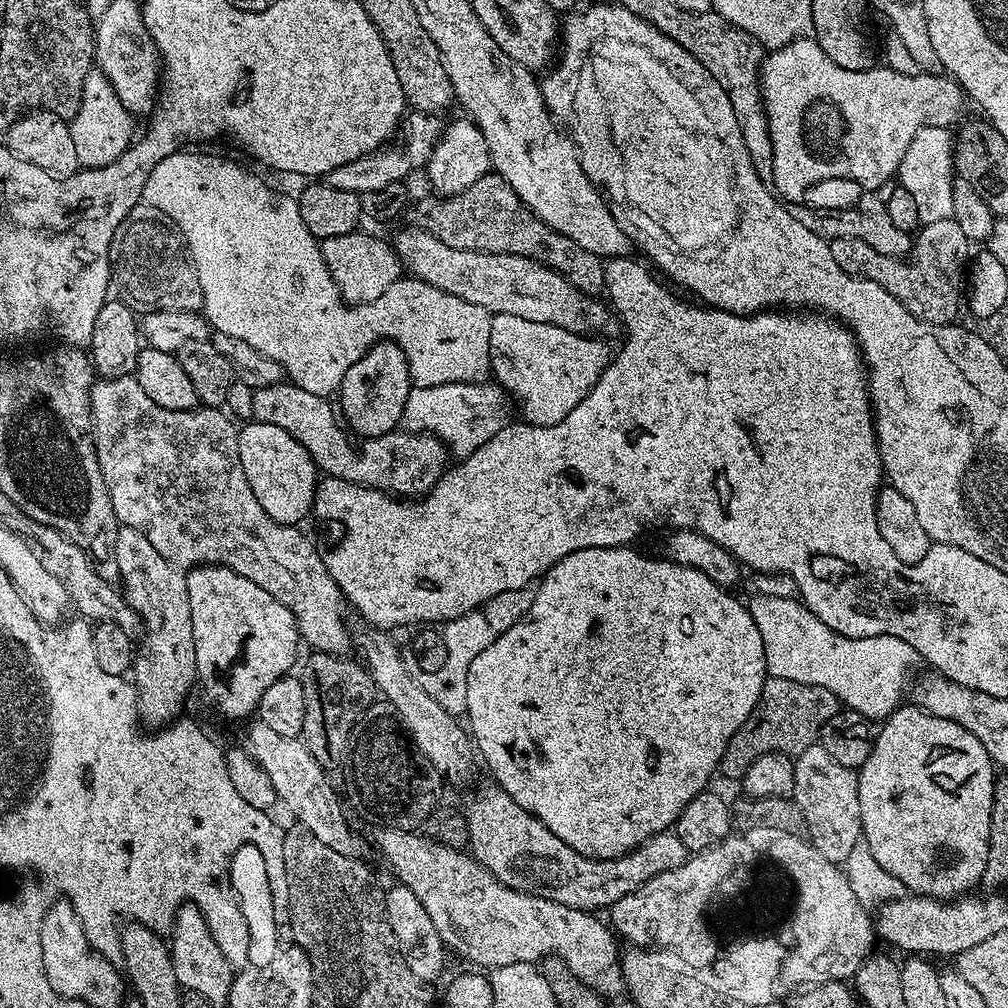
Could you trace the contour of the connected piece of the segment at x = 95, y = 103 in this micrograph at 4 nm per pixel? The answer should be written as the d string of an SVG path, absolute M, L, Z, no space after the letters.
M103 74L88 75L82 90L81 106L70 120L80 168L98 168L118 159L133 143L132 120L133 117L121 106L112 83Z

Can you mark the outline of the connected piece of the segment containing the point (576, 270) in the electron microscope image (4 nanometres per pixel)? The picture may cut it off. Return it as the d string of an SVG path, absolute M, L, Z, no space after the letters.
M489 174L474 182L465 192L447 198L424 200L411 209L415 227L434 234L446 246L465 248L471 252L501 252L518 254L537 260L560 272L578 291L599 297L604 292L604 265L601 257L582 250L570 238L558 234L533 214L514 194L501 176Z

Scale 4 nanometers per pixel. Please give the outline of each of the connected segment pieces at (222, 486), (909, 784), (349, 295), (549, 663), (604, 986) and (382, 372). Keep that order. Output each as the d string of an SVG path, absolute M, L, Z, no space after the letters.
M135 375L119 376L116 380L101 379L99 382L93 383L92 439L96 442L98 466L102 470L102 478L106 482L106 486L110 490L110 502L114 506L114 514L121 525L138 530L138 534L142 534L142 538L146 538L146 542L150 542L150 546L154 546L154 550L158 550L158 554L162 554L162 558L166 558L181 570L196 568L199 564L221 564L228 572L237 572L242 574L242 578L250 578L250 582L254 582L254 586L262 586L262 590L266 590L266 594L270 594L278 602L282 602L282 606L286 606L286 610L290 610L290 614L296 619L296 628L300 631L300 639L307 647L309 644L309 649L333 654L347 653L349 651L348 644L350 648L350 636L348 640L348 628L344 625L343 612L344 608L346 609L346 601L339 586L334 582L330 570L326 570L326 562L321 549L317 545L315 548L299 532L301 530L299 527L274 522L274 518L270 518L270 514L266 514L266 510L262 510L258 498L254 498L254 490L250 490L250 482L246 482L246 470L242 470L242 458L238 454L239 437L240 428L237 421L227 411L221 410L219 407L200 406L191 412L171 412L162 410L162 406L154 406L154 402L150 402L150 398L146 398L142 386L138 386Z
M901 706L887 717L884 729L875 733L870 758L858 769L858 802L862 806L862 833L863 843L870 846L870 854L874 854L874 859L878 861L878 866L882 870L890 870L898 882L902 882L905 889L914 896L926 896L930 900L937 902L951 902L965 894L971 893L972 888L981 879L985 879L988 870L988 851L990 850L990 814L992 813L992 803L994 802L994 786L996 785L997 773L990 754L986 754L986 746L970 734L958 722L950 722L946 718L938 718L934 714L925 712L919 706Z
M357 230L350 234L342 234L338 238L326 238L319 241L320 253L334 278L344 303L369 304L374 298L382 298L394 282L401 279L402 265L395 247L376 236L371 236L365 230Z
M632 546L622 548L587 548L586 550L574 550L574 554L566 554L566 558L562 558L551 570L540 577L538 587L536 588L536 597L530 606L530 610L526 610L526 614L522 614L522 618L518 622L514 622L514 626L510 626L510 630L499 633L474 658L474 662L471 663L469 673L466 676L466 706L468 707L466 724L470 729L470 736L474 741L474 748L478 753L479 759L481 756L488 763L489 770L492 771L491 779L499 784L502 790L506 790L506 794L510 794L510 798L514 798L514 802L518 802L518 806L522 806L522 810L526 810L532 816L537 816L548 827L550 834L558 834L558 838L562 838L562 842L566 842L566 846L578 850L578 854L582 854L591 860L613 860L619 856L624 856L628 852L635 850L638 845L647 842L652 836L657 836L660 832L667 832L675 825L676 820L682 814L687 804L699 792L705 791L709 787L708 779L712 775L714 777L717 775L720 759L730 742L730 738L734 738L734 734L744 725L746 718L750 718L750 714L762 694L764 681L769 677L768 667L766 666L766 650L762 646L762 634L758 634L758 626L754 622L751 612L748 611L748 605L743 599L741 601L735 600L728 593L731 591L725 585L715 584L709 576L702 574L702 570L691 568L685 564L678 564L671 558L655 560L652 556L643 556L642 553L635 552L634 549L635 547Z
M387 826L381 827L379 830L381 832L376 836L376 844L380 847L380 852L384 855L384 860L388 863L389 870L396 875L395 879L399 881L399 883L404 884L410 890L414 890L414 898L418 898L418 902L422 902L422 906L426 906L426 914L430 914L430 922L434 922L434 930L438 930L438 938L442 938L445 949L452 950L452 948L457 948L470 963L477 964L475 967L480 970L491 970L501 968L502 966L514 966L514 962L536 964L539 961L547 960L549 956L556 956L562 962L566 962L566 966L570 966L570 970L578 979L582 982L586 982L586 986L590 986L596 992L599 992L601 997L609 998L608 996L616 996L619 992L623 993L625 991L624 971L620 967L620 958L622 955L621 945L618 943L613 929L609 927L605 921L604 925L603 922L599 920L601 918L599 915L583 912L582 910L574 910L570 906L562 906L562 902L550 902L546 898L538 898L532 894L514 890L502 882L498 882L498 878L494 878L490 874L490 870L486 870L467 851L451 848L445 844L439 844L436 841L429 840L427 835L421 834L419 831L389 828Z
M391 342L376 344L362 358L358 358L350 370L346 370L342 385L343 419L352 423L351 431L356 431L360 438L385 436L387 432L397 431L412 387L406 356L400 347Z

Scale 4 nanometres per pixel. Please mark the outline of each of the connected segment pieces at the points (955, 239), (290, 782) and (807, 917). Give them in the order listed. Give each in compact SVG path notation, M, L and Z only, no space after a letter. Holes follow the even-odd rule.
M954 219L939 220L923 225L924 244L928 249L911 264L911 259L878 254L874 246L866 246L862 238L840 236L831 241L830 254L846 274L870 282L878 282L886 294L894 294L910 314L931 324L950 324L962 310L962 289L966 284L966 265L970 260L970 241L962 234L962 226ZM944 248L952 248L947 252Z
M253 722L248 728L246 750L266 770L266 776L276 791L277 801L285 804L300 819L299 827L303 831L314 834L314 838L319 838L326 842L326 846L347 856L359 853L360 840L352 836L352 828L344 817L344 808L328 781L329 773L316 761L314 754L310 754L303 739L286 738L286 734L270 730L270 726Z
M802 838L796 844L784 844L784 865L795 873L797 890L800 892L799 915L795 917L795 948L797 957L796 967L807 965L807 972L802 976L805 983L825 984L831 980L848 982L853 979L864 960L874 952L872 943L878 940L878 933L874 927L873 917L868 917L869 909L850 890L850 882L844 876L841 865L830 862L822 856L816 856L816 847L807 839Z

